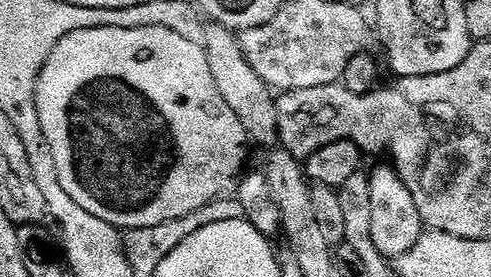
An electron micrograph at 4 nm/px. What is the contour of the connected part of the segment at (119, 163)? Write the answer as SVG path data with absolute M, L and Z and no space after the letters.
M95 27L67 35L57 44L55 51L51 51L39 75L37 110L41 134L45 146L49 148L49 157L55 163L55 171L59 183L63 185L63 191L67 191L67 195L71 195L71 199L76 205L83 207L83 211L122 231L155 227L171 219L183 219L183 215L191 215L191 211L199 211L199 207L218 200L224 194L221 192L236 179L237 172L245 161L245 129L231 107L227 107L223 95L219 95L215 79L211 79L211 67L207 67L204 48L191 43L191 39L183 39L183 35L175 35L175 31L167 31L167 27Z

